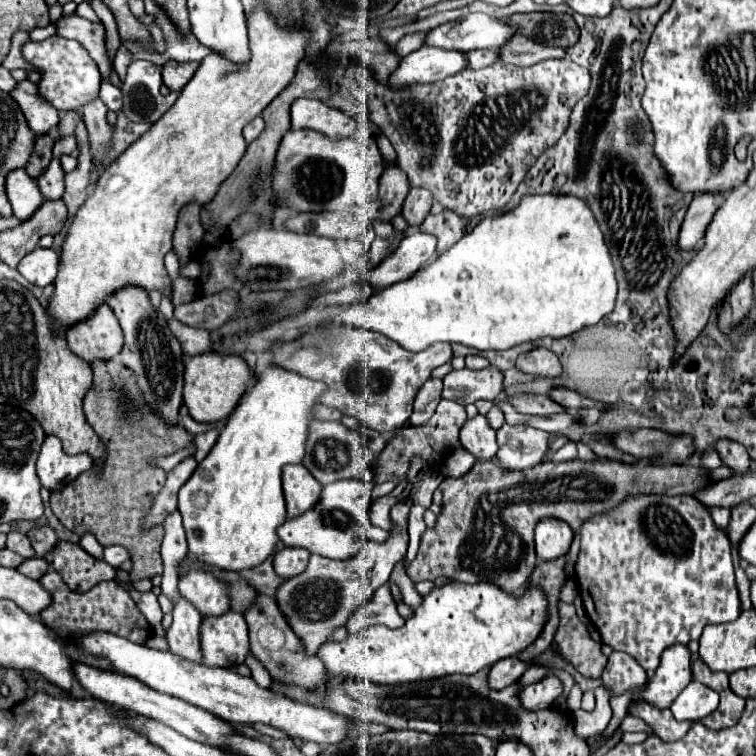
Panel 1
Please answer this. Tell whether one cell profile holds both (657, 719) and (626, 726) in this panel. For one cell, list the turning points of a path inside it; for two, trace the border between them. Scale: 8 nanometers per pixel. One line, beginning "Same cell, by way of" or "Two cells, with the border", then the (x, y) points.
Two cells, with the border (629, 714), (636, 716), (638, 719), (643, 719), (646, 722), (646, 725), (650, 727), (652, 731), (654, 731), (654, 735)

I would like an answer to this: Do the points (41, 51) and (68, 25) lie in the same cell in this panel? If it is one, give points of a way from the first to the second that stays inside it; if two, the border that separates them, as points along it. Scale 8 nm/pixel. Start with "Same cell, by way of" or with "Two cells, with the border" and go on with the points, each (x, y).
Two cells, with the border (57, 35), (64, 39), (76, 40), (79, 44), (82, 44), (83, 48), (97, 63), (103, 80)

